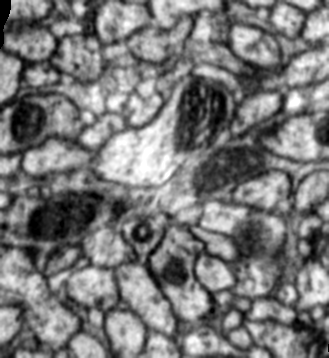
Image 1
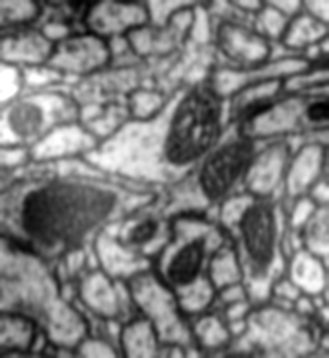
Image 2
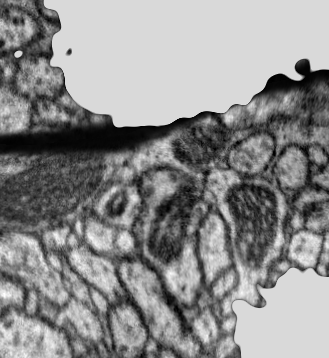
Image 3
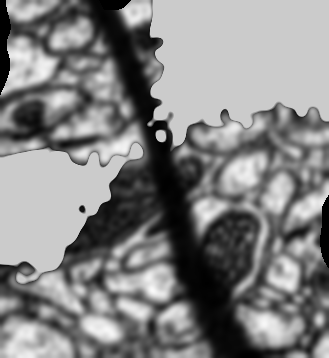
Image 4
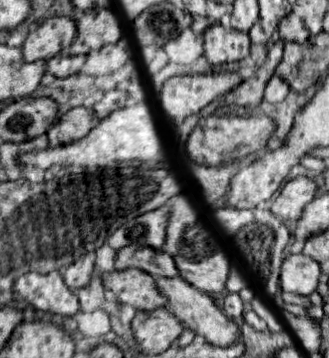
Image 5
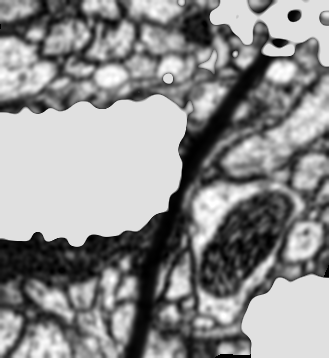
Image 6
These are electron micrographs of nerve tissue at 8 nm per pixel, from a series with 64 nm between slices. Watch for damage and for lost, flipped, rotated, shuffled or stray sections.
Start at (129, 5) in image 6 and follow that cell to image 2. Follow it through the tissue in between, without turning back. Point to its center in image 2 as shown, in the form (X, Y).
(164, 1)

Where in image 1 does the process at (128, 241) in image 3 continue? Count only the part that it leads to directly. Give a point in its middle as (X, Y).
(106, 248)

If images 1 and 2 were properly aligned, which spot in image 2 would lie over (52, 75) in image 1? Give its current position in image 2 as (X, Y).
(50, 78)

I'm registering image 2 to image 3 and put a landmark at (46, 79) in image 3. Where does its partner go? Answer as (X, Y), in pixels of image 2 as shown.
(35, 47)

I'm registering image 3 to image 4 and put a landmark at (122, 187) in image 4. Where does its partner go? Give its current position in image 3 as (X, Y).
(78, 159)

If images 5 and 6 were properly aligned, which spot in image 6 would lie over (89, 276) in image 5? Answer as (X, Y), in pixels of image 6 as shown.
(89, 297)

